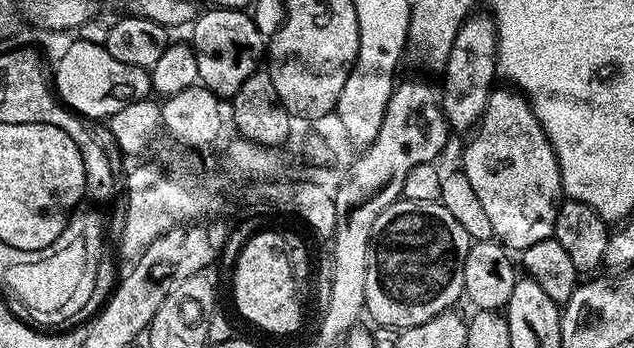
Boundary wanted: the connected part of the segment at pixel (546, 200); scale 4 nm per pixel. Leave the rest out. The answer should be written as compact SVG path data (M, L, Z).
M505 89L509 90L490 90L481 119L468 135L469 143L465 146L465 155L462 156L459 166L465 171L467 180L471 180L471 188L475 188L479 201L487 211L494 239L510 251L520 252L531 248L531 244L539 244L539 240L553 237L557 208L563 201L563 191L559 160L535 112L529 107L529 99L516 89Z

